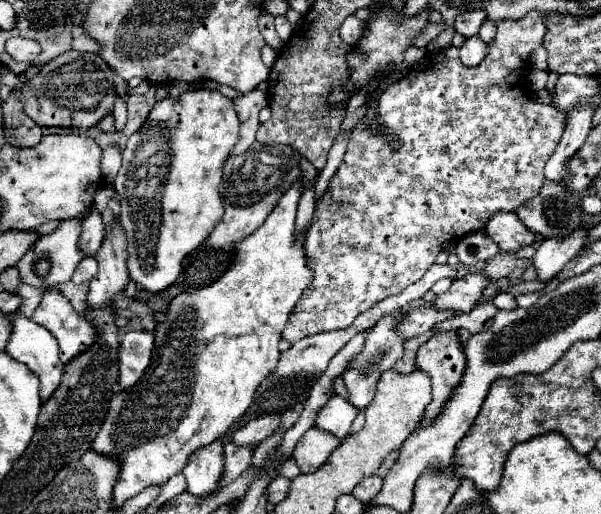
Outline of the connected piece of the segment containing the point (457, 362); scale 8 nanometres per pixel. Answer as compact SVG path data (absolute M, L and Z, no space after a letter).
M450 330L450 332L442 332L432 336L424 346L420 346L420 350L416 352L416 368L424 370L426 374L430 374L432 378L432 390L434 390L434 400L430 402L430 406L424 410L424 416L420 418L418 426L430 426L438 414L442 414L446 402L450 400L452 392L456 390L458 382L462 382L464 370L466 370L466 354L458 336L458 330Z

